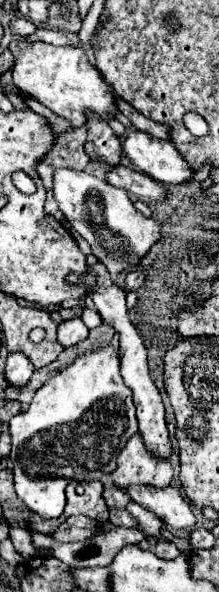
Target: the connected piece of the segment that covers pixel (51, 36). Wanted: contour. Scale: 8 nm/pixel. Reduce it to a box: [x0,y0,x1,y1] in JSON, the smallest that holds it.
[27,28,71,44]

